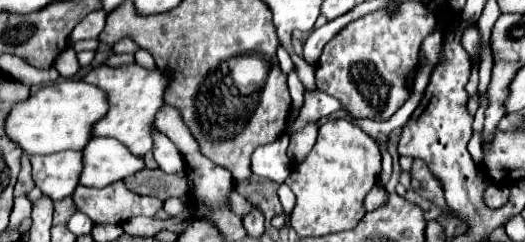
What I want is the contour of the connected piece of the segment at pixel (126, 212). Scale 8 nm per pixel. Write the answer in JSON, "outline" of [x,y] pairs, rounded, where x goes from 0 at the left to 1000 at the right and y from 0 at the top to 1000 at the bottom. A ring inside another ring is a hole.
{"outline":[[[219,748],[196,781],[150,764],[139,798],[139,839],[143,872],[162,880],[181,930],[234,930],[242,905],[261,888],[295,897],[299,872],[310,864],[303,822],[253,798],[234,748]]]}

